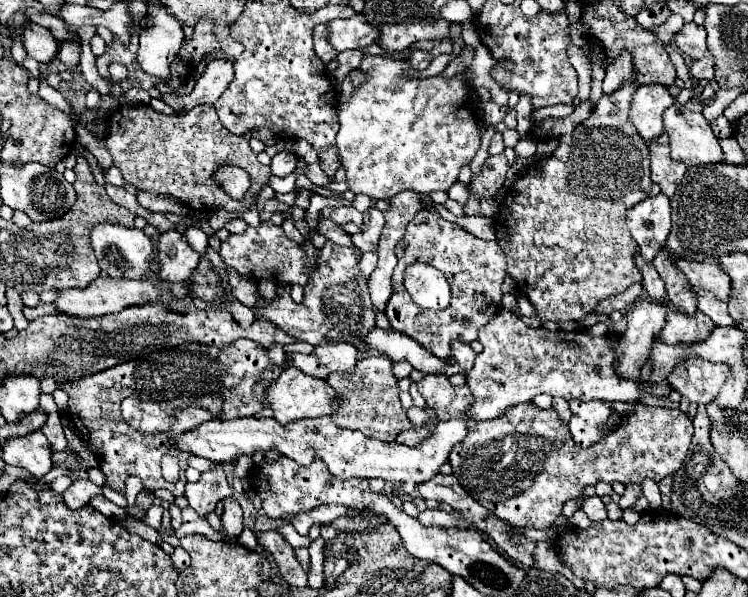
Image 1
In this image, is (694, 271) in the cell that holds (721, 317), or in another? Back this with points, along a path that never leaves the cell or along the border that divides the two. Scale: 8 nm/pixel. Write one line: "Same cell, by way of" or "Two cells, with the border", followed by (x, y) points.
Two cells, with the border (693, 288), (698, 288), (704, 291), (712, 292), (718, 299), (720, 299), (720, 301), (723, 301), (727, 304)

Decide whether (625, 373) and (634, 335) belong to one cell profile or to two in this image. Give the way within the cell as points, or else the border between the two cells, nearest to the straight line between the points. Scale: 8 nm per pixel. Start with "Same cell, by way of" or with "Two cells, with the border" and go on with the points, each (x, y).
Same cell, by way of (631, 354)

